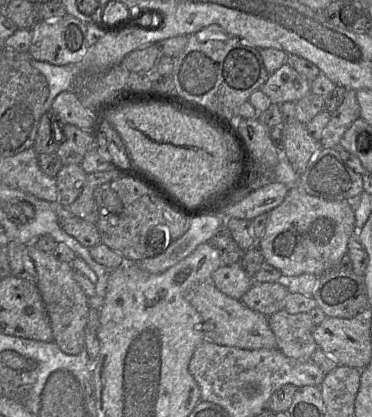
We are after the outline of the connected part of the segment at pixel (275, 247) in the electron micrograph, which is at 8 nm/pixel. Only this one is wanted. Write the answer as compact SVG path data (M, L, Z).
M296 184L290 187L283 202L268 212L268 223L264 236L257 245L265 262L280 270L284 278L310 273L321 275L336 266L348 251L348 242L355 229L355 210L348 200L329 201L306 193Z

